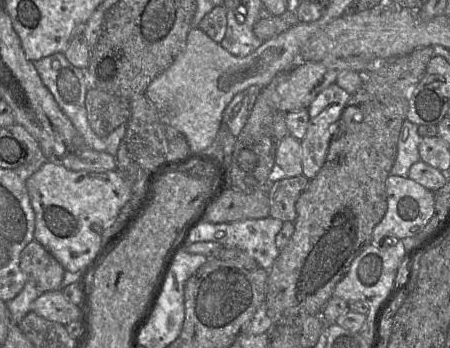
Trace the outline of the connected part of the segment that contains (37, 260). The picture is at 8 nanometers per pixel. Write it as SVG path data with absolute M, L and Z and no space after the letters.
M36 240L31 241L21 253L20 268L28 282L42 292L61 290L64 267Z

